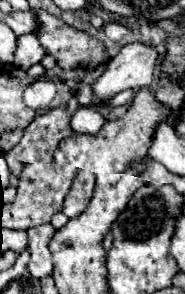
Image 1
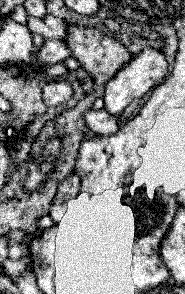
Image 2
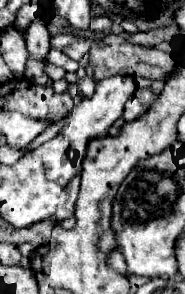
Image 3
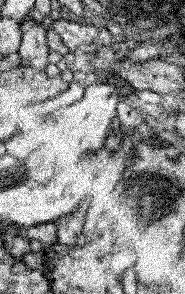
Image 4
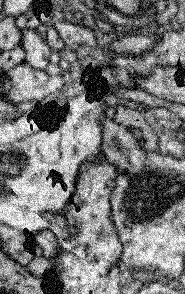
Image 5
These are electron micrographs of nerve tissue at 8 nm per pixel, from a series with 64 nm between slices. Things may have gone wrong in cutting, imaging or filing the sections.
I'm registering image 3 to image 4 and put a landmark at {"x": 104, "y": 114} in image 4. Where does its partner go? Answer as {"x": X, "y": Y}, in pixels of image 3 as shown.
{"x": 111, "y": 109}

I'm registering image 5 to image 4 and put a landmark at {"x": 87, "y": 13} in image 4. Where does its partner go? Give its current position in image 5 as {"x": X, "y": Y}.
{"x": 85, "y": 12}

